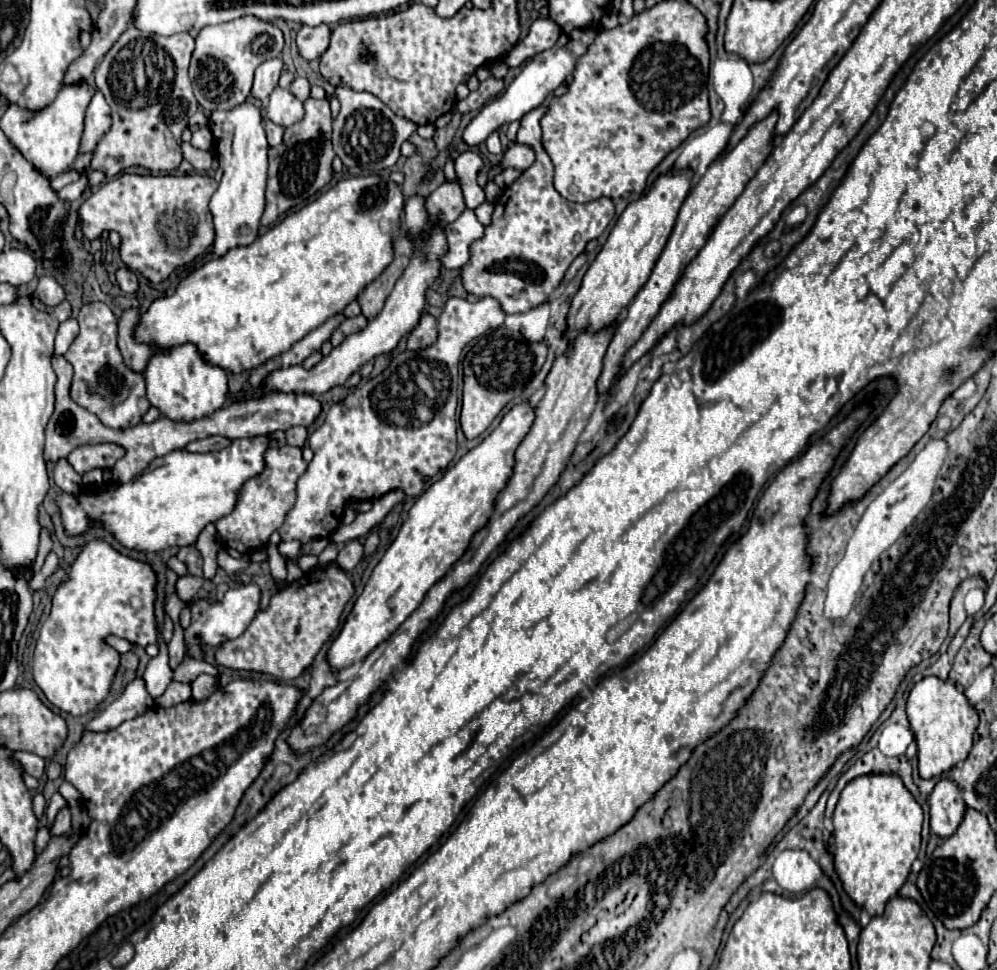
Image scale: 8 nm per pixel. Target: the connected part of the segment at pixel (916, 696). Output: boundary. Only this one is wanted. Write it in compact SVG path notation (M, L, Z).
M935 676L919 680L909 692L905 712L917 742L917 768L921 778L935 778L967 758L979 716L955 684Z

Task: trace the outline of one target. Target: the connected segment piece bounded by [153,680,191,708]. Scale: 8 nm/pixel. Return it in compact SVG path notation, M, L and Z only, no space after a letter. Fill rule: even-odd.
M173 680L159 698L153 698L153 702L155 702L155 706L171 708L171 706L177 706L179 702L189 700L189 698L191 698L191 688L175 688L175 680Z

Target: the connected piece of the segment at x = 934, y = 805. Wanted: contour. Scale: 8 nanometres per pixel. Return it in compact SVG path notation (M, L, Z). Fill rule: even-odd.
M941 778L929 794L927 802L931 834L939 838L951 836L951 832L955 832L955 828L959 826L959 820L963 820L965 812L965 802L957 784L949 778Z

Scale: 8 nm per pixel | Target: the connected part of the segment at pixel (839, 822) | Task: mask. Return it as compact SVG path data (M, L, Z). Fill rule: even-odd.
M895 774L857 776L843 788L833 814L835 830L831 836L831 844L827 844L827 852L833 856L833 866L843 884L843 890L857 906L865 908L869 916L879 916L885 910L887 900L893 898L907 880L911 864L917 858L921 846L921 824L923 824L921 806L915 802L915 798L909 794L909 790Z

